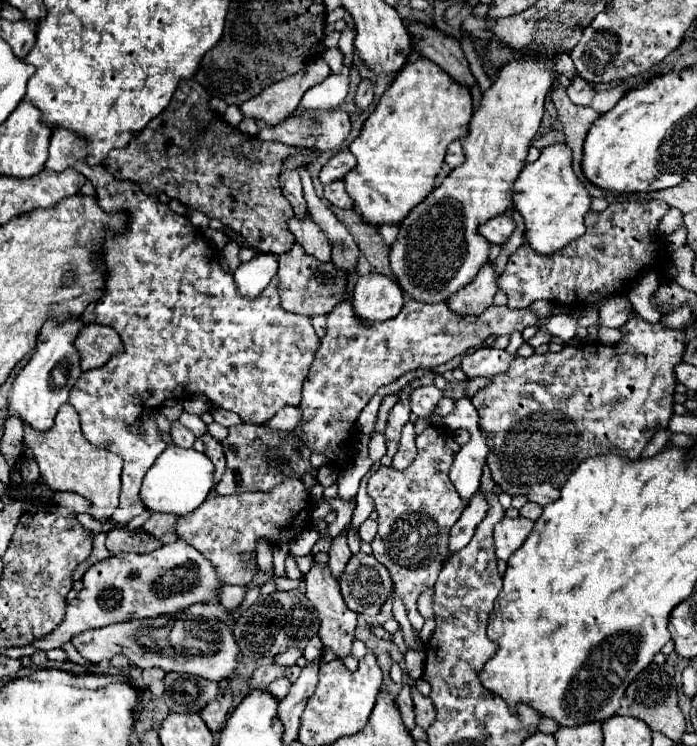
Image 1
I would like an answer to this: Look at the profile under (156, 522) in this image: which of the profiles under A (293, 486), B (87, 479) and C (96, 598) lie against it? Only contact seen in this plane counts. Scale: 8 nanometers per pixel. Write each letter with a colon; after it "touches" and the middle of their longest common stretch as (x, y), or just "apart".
A: touches (174, 527)
B: apart
C: touches (171, 542)

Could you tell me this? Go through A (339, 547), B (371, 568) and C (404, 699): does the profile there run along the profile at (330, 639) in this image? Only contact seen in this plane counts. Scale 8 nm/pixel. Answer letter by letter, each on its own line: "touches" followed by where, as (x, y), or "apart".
A: touches (332, 574)
B: touches (344, 600)
C: apart

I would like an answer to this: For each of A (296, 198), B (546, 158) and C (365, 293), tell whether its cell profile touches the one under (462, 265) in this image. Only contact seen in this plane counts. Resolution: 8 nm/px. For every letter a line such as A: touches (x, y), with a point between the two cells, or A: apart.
A: apart
B: touches (514, 182)
C: touches (400, 287)

